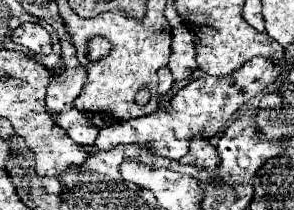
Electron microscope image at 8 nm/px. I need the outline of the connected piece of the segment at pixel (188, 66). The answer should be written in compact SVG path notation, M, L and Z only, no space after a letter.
M185 26L175 28L171 48L173 48L173 52L169 58L169 70L173 72L173 78L175 78L173 88L179 88L183 82L187 82L191 70L197 70L193 32Z

